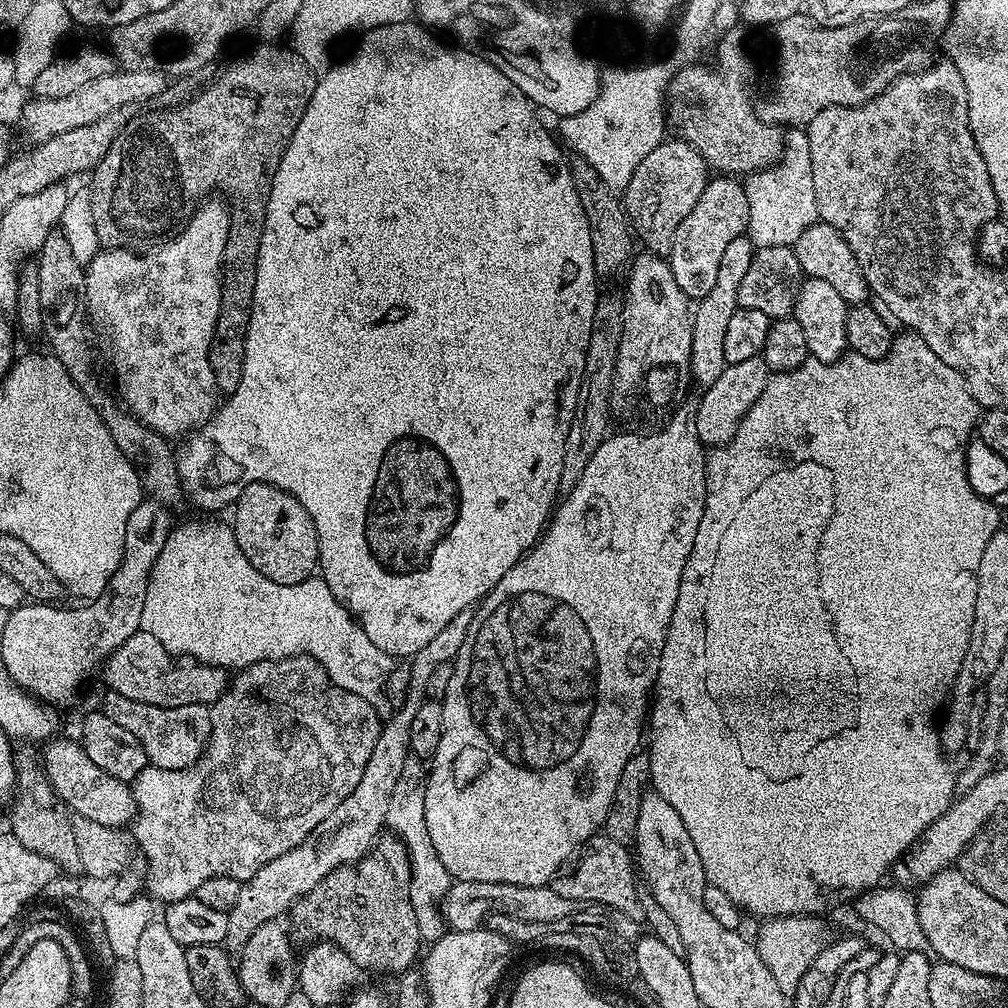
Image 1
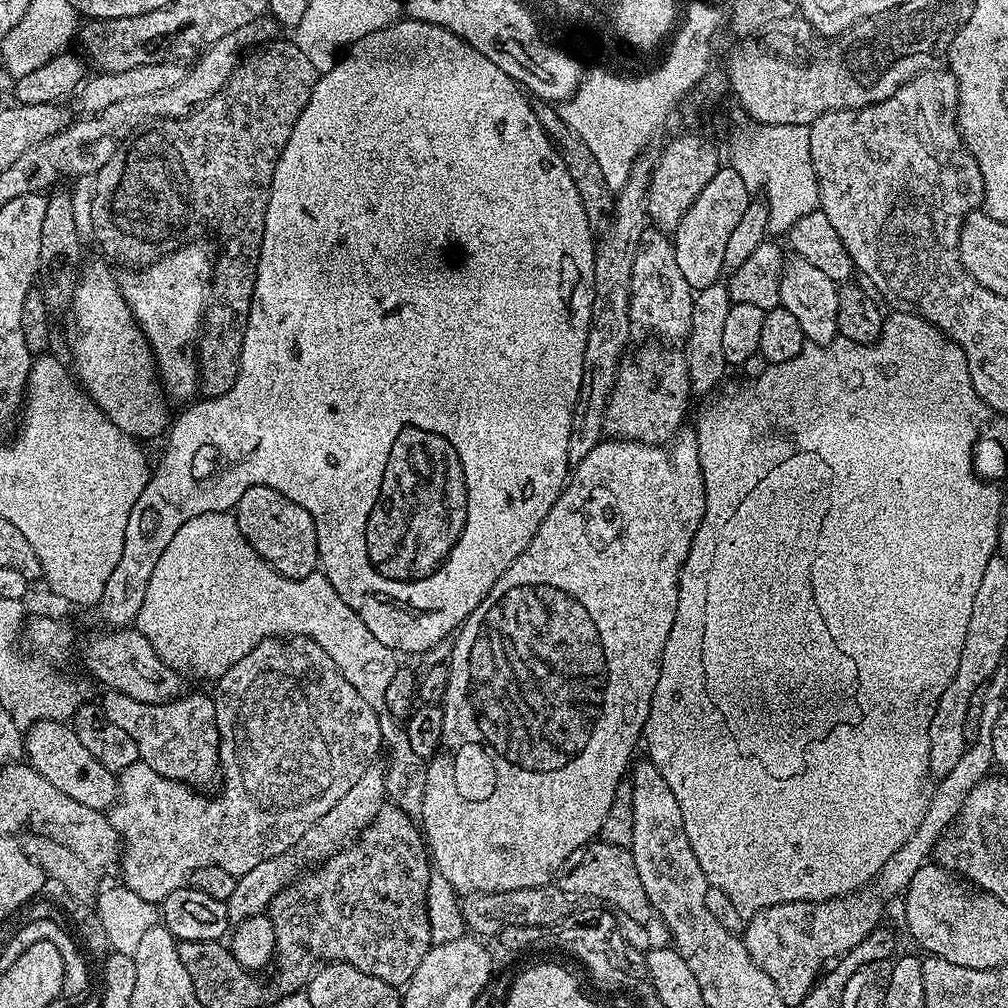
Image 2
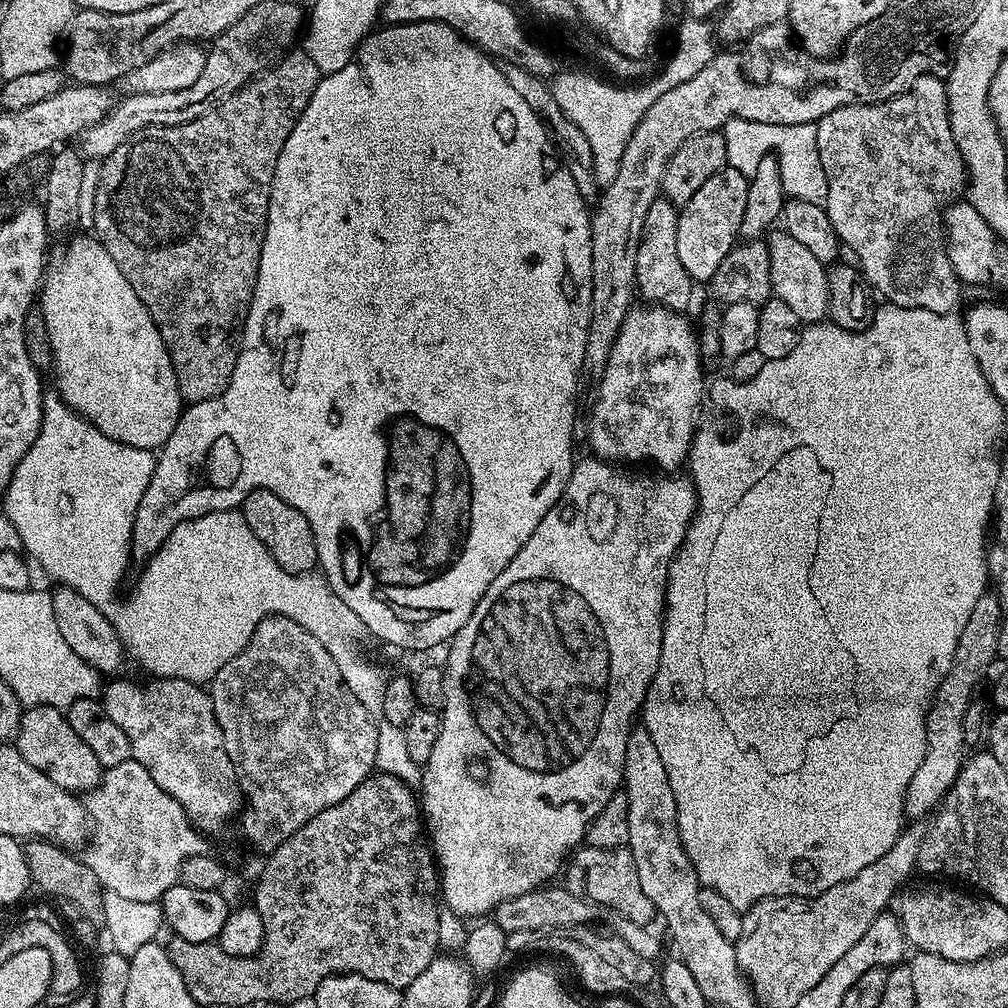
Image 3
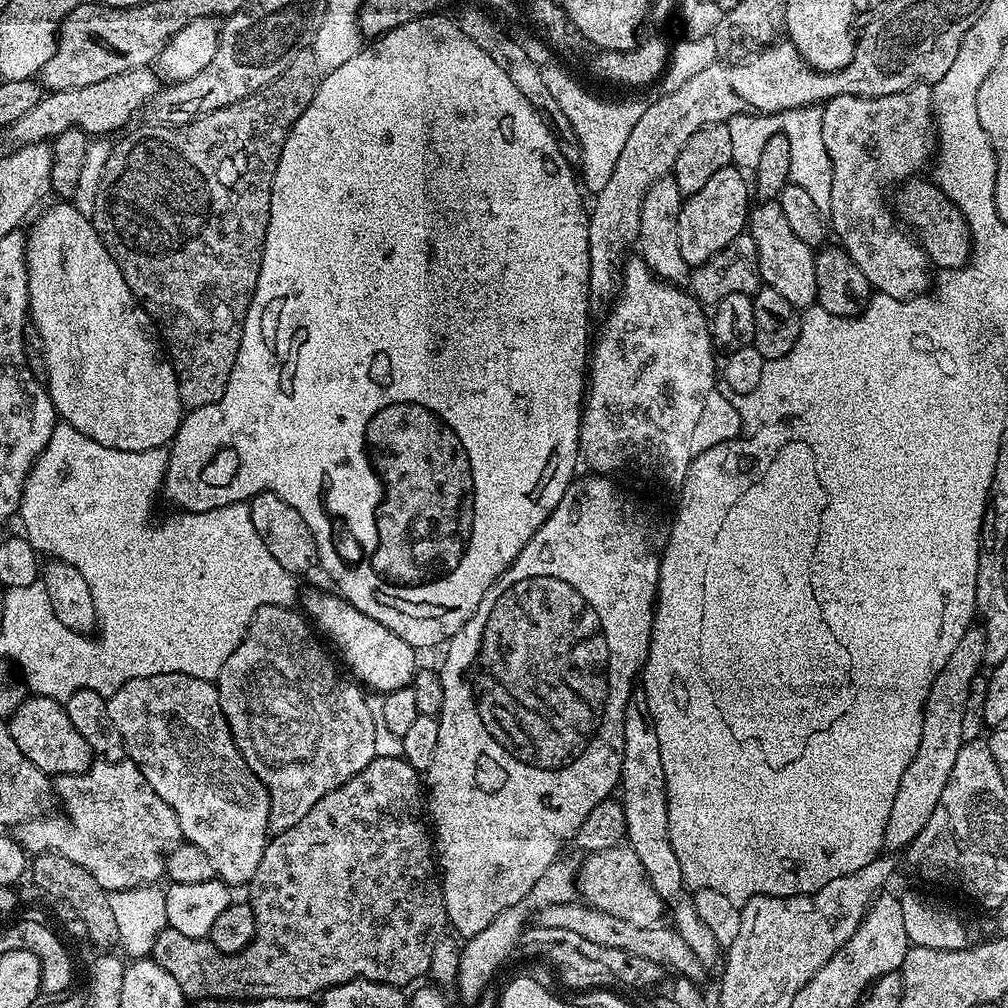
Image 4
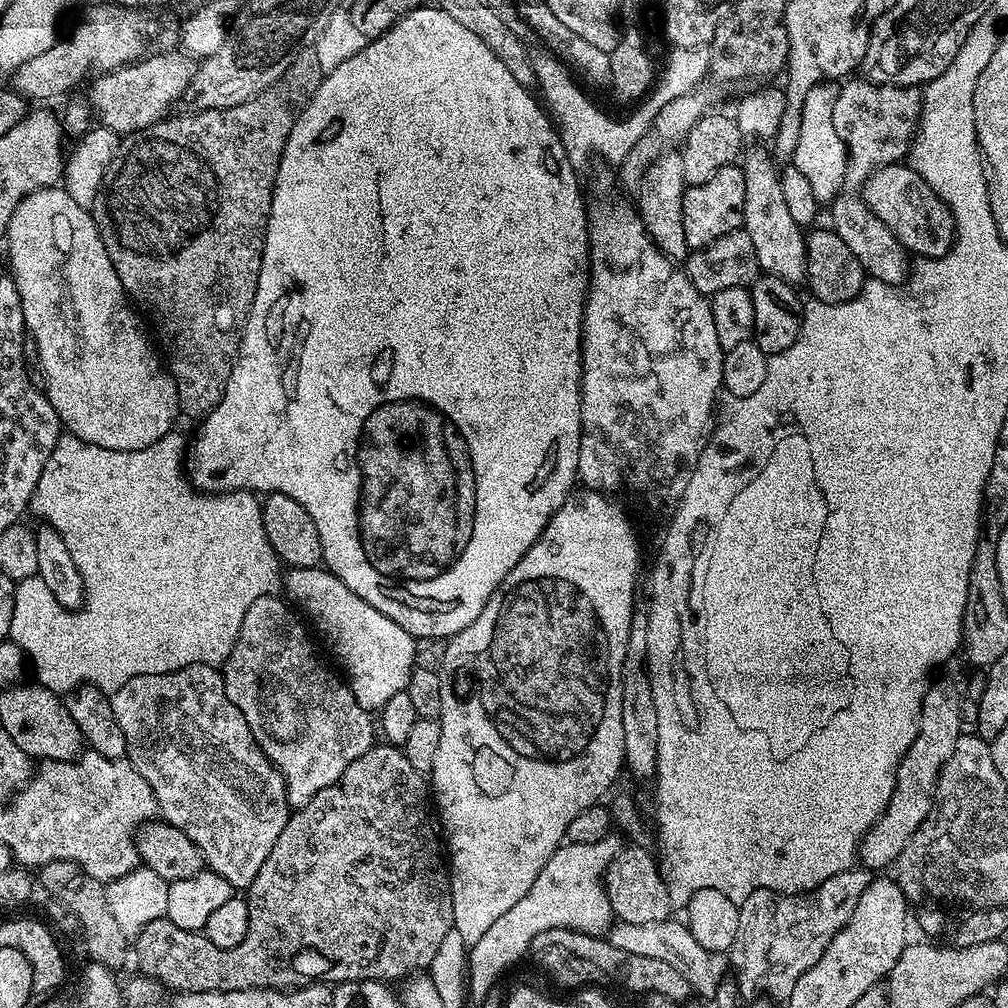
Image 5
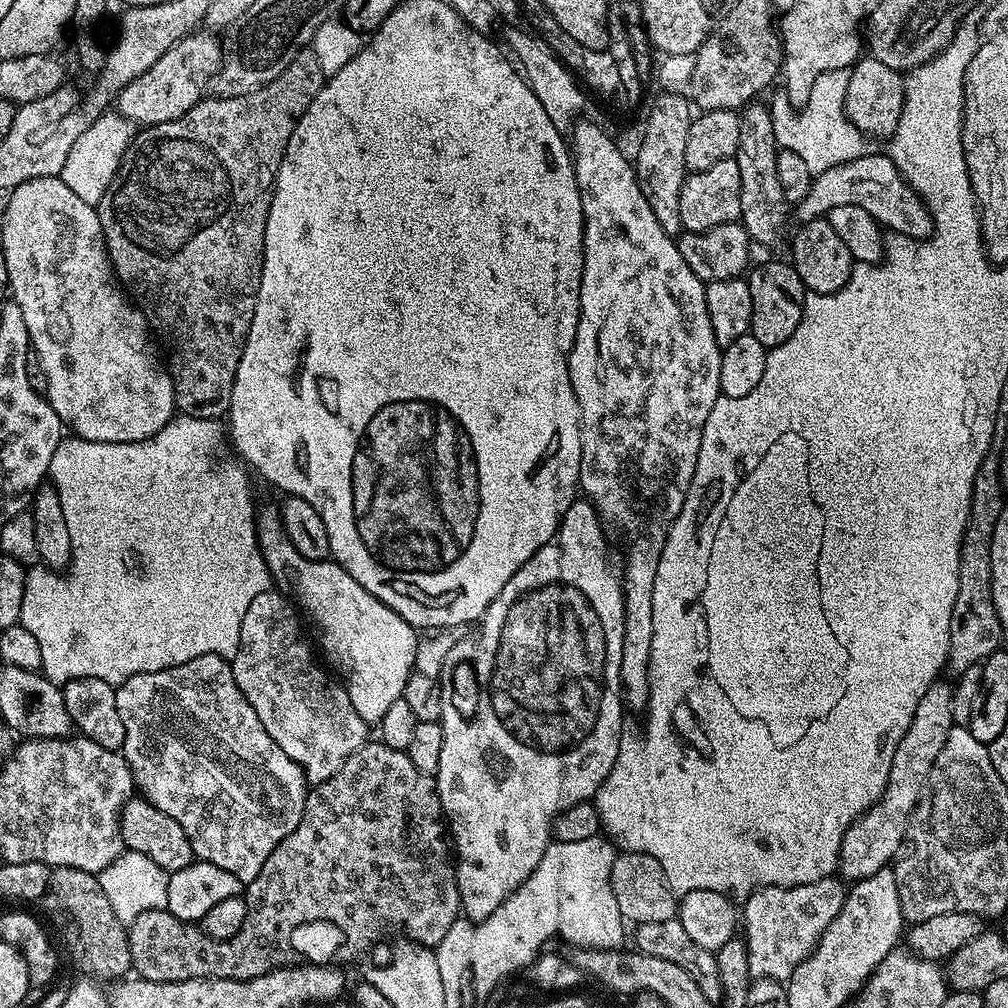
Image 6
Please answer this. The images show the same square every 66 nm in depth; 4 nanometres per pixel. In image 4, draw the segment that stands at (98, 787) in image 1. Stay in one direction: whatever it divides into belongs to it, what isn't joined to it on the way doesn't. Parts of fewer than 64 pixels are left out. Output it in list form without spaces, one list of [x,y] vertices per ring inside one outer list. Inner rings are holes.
[[[29,695],[6,720],[10,730],[10,738],[18,745],[18,750],[38,766],[38,770],[48,773],[49,777],[65,776],[84,772],[94,757],[90,746],[86,746],[86,738],[74,730],[74,722],[66,714],[61,701],[51,700],[45,696]]]

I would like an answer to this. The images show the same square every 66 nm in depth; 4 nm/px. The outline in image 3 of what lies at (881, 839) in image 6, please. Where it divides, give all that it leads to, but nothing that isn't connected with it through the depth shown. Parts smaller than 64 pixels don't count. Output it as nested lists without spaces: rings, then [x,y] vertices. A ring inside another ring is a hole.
[[[985,594],[974,602],[974,610],[962,634],[958,637],[958,650],[954,650],[954,662],[950,662],[950,670],[946,678],[932,695],[932,707],[928,709],[926,722],[926,738],[928,749],[914,770],[914,778],[910,778],[910,786],[904,795],[904,814],[908,818],[924,818],[927,812],[933,813],[952,783],[958,778],[960,768],[966,759],[966,745],[962,738],[962,718],[966,718],[968,703],[977,695],[976,683],[984,676],[984,671],[997,659],[996,647],[1000,633],[1002,610],[998,606],[995,594]]]

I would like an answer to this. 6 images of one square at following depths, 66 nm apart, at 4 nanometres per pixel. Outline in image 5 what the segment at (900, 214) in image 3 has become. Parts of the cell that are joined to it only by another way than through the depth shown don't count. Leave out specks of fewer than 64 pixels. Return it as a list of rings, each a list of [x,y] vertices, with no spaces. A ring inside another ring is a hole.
[[[852,78],[845,84],[848,85],[836,93],[832,122],[849,151],[849,157],[853,161],[869,160],[872,166],[899,163],[907,155],[919,124],[921,89],[915,85],[881,86],[863,78]],[[856,194],[837,195],[832,200],[830,209],[832,209],[832,221],[830,221],[832,231],[838,234],[838,238],[842,238],[842,242],[846,242],[846,246],[850,246],[850,254],[858,258],[865,273],[871,279],[881,280],[887,284],[897,286],[903,284],[910,271],[910,256],[900,245],[899,238],[882,222],[882,218],[871,212]]]

